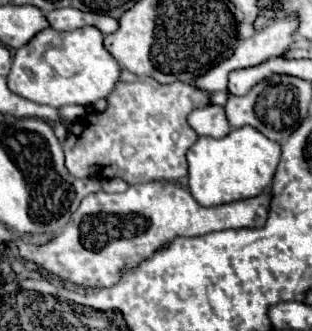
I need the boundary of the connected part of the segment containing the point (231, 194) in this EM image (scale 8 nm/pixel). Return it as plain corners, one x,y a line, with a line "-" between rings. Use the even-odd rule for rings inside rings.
251,126
231,130
225,138
201,136
187,152
189,190
201,206
219,206
265,192
277,170
281,146

